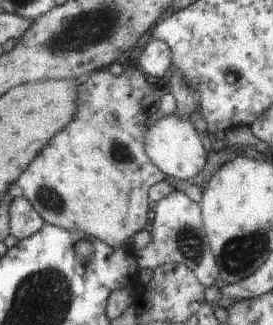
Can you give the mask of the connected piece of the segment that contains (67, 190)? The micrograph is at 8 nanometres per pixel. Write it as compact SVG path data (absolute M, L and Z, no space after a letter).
M106 68L92 72L88 80L79 86L76 120L72 120L72 124L64 128L64 132L60 132L48 148L44 148L44 156L38 156L36 164L32 162L28 172L24 171L16 182L45 223L69 231L85 232L111 247L125 246L130 236L149 227L153 207L149 200L149 188L166 178L164 172L148 158L145 149L148 127L143 98L151 90L150 81L138 68L128 68L120 76L112 75Z

